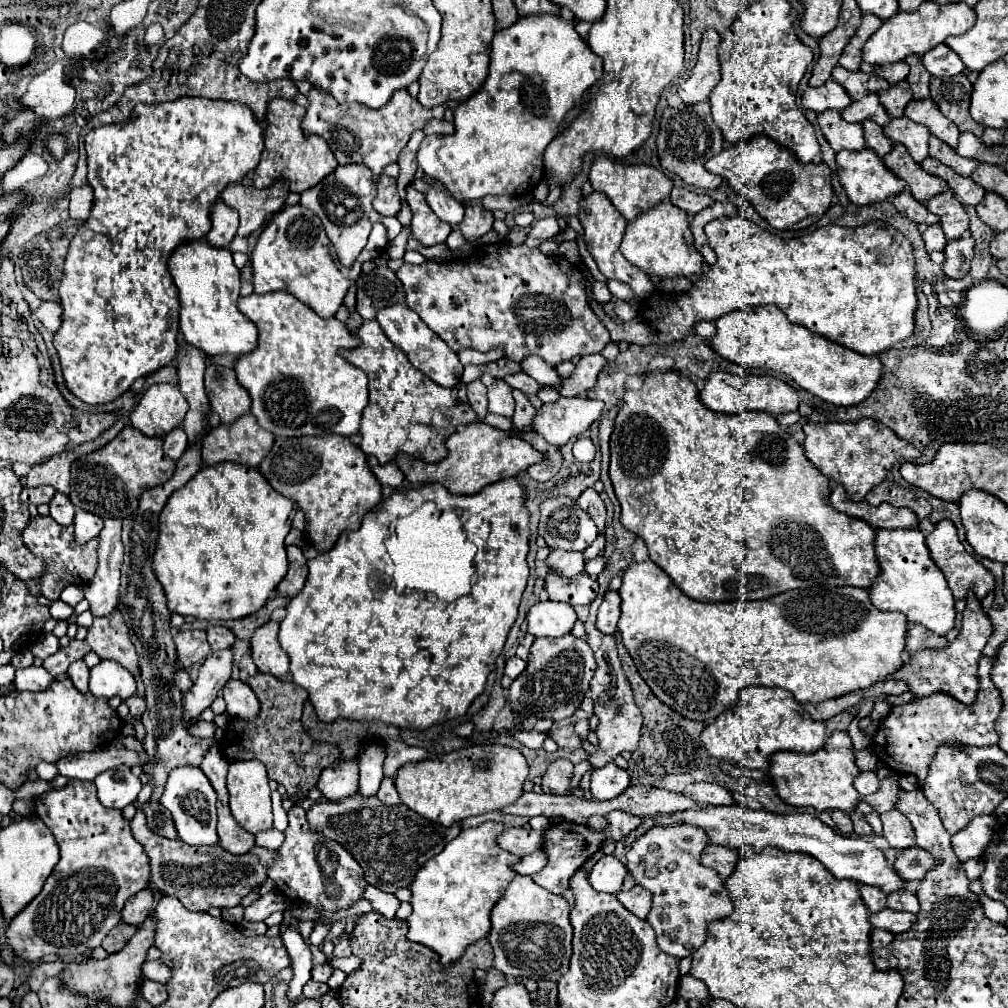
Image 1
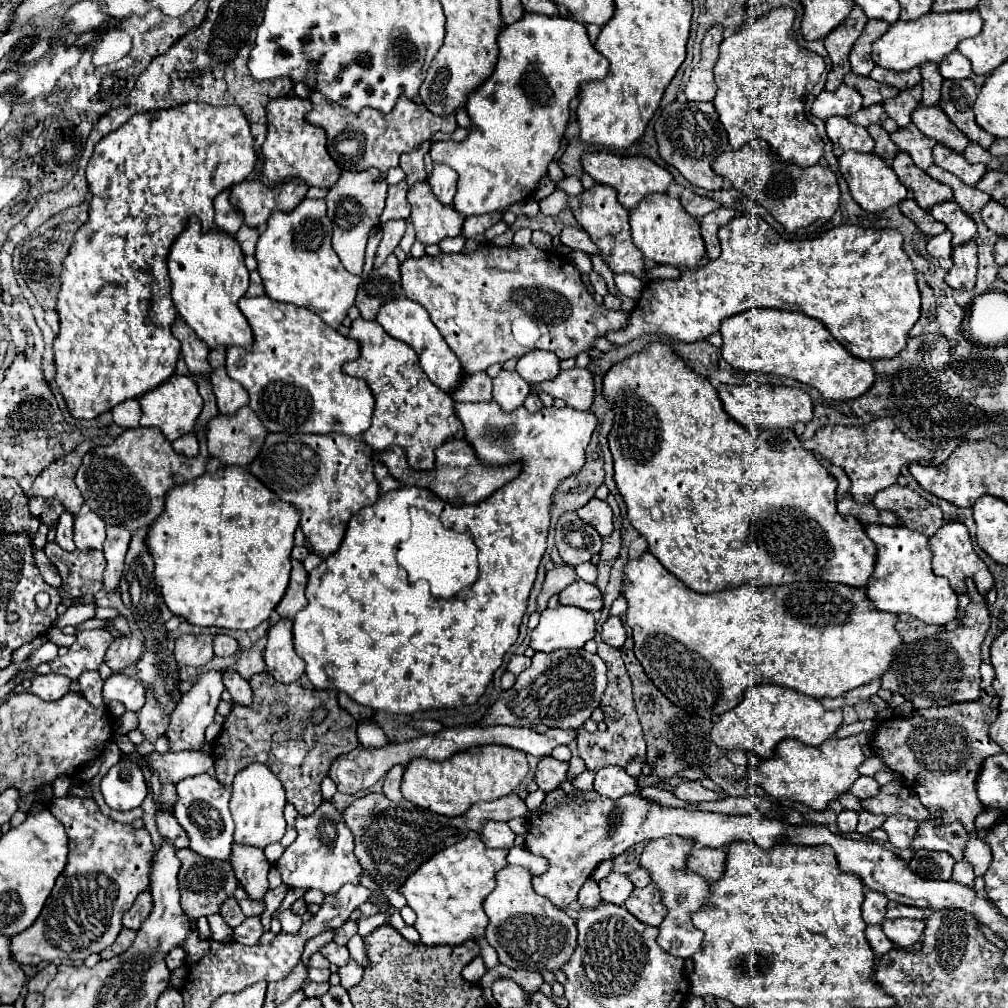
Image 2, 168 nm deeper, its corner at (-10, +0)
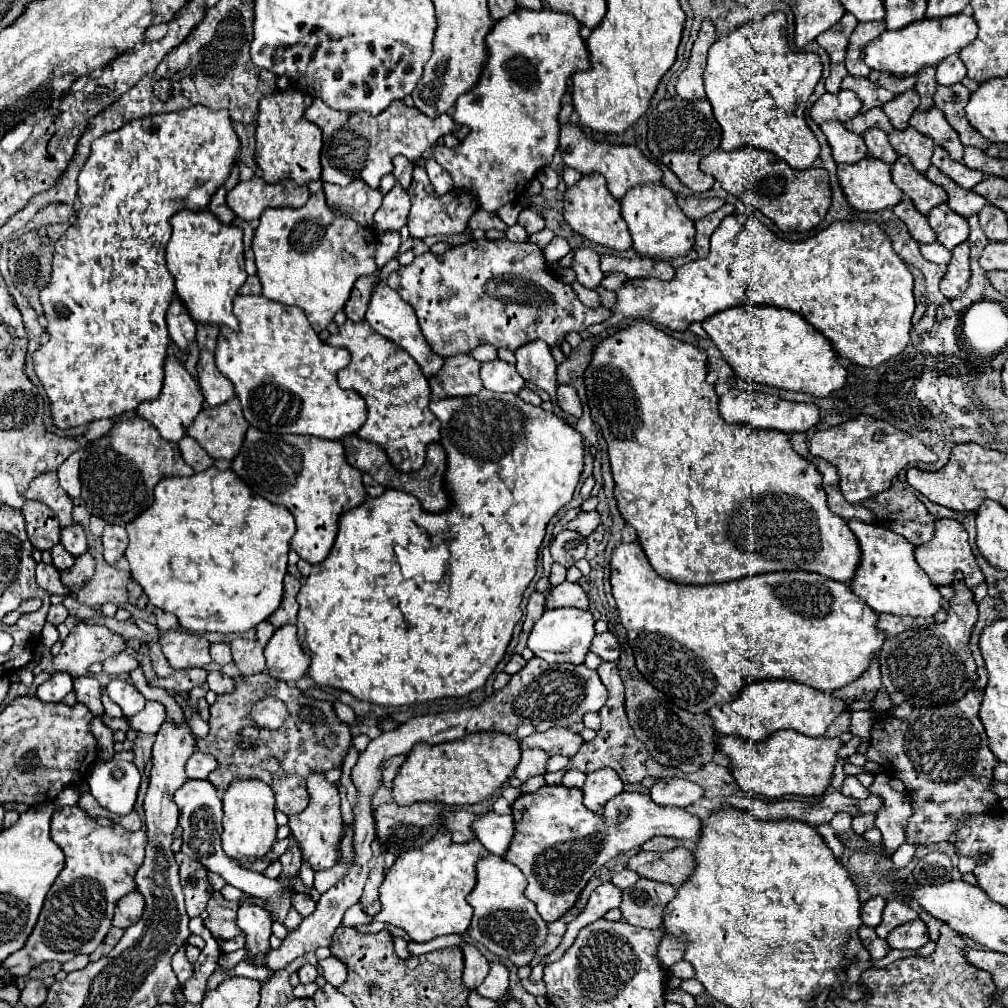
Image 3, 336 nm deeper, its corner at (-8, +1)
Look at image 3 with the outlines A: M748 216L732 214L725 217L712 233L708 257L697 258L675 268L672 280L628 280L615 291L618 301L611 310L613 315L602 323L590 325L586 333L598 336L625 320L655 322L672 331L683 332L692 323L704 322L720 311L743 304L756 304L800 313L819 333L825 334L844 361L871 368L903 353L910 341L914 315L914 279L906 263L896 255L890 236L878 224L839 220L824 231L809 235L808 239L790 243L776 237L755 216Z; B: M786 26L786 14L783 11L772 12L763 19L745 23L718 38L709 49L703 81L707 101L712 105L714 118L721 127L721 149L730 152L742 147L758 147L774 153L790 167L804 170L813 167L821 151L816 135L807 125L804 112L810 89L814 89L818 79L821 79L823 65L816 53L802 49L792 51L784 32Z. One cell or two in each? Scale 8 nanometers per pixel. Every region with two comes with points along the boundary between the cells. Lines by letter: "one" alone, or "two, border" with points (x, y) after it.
A: one
B: one

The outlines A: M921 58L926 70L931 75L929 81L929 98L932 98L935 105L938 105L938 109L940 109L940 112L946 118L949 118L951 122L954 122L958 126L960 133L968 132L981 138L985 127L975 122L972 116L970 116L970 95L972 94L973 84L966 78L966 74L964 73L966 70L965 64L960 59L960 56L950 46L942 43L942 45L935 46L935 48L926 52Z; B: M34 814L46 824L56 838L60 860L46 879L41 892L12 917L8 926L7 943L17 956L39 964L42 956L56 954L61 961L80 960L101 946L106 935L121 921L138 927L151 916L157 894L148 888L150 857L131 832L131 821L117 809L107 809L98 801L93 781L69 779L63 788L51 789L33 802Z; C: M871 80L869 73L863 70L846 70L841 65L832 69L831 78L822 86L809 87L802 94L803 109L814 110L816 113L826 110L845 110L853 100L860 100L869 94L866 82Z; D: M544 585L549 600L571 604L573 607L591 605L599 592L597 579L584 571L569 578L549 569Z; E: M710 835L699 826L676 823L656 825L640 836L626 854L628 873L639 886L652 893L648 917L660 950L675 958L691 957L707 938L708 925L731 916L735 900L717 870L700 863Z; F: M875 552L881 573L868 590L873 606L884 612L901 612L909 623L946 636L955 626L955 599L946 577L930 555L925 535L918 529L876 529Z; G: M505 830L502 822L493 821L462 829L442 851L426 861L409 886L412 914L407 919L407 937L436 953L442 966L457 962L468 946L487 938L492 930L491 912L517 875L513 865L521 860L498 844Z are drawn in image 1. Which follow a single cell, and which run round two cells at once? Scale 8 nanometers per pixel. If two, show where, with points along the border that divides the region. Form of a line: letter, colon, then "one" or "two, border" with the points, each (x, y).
A: two, border (963, 73), (947, 76), (931, 77)
B: two, border (146, 887), (134, 893), (125, 902), (121, 909), (121, 918), (123, 920)
C: two, border (831, 78), (843, 89), (854, 99)
D: one
E: one
F: one
G: one

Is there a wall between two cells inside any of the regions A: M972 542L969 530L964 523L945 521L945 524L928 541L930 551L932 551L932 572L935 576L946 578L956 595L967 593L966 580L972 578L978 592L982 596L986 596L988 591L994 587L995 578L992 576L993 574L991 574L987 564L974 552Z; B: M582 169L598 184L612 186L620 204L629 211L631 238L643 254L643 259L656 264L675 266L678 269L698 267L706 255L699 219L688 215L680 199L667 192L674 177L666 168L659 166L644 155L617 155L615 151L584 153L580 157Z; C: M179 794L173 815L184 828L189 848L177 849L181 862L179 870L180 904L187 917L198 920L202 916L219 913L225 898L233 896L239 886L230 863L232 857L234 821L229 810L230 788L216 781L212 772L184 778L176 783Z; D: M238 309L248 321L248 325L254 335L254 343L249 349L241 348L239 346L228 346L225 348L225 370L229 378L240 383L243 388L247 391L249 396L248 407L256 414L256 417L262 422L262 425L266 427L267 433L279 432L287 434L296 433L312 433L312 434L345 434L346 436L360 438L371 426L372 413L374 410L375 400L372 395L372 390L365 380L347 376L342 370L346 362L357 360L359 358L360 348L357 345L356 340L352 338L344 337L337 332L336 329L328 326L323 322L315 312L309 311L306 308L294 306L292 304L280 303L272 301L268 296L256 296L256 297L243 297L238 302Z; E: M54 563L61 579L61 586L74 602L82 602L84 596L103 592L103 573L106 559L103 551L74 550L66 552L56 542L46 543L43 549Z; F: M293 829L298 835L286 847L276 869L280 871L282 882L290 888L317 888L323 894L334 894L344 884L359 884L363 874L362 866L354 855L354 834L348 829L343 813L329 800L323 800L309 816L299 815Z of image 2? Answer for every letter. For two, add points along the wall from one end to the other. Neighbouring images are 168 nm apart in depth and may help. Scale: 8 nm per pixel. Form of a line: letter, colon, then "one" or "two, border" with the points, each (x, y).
A: one
B: two, border (665, 193), (657, 191), (648, 193), (629, 211)
C: two, border (189, 846), (194, 852), (205, 857), (229, 862)
D: one
E: one
F: one

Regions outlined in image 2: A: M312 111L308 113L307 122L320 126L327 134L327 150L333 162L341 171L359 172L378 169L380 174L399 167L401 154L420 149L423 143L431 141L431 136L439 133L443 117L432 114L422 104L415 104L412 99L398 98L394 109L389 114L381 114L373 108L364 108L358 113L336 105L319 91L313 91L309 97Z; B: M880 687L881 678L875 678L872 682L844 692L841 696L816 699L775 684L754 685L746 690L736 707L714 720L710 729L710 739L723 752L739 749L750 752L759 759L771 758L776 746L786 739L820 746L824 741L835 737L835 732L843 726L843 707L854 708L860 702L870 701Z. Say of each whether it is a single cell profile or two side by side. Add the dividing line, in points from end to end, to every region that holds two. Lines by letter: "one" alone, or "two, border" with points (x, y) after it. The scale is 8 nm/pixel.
A: one
B: two, border (820, 699), (819, 701), (828, 709), (842, 709)

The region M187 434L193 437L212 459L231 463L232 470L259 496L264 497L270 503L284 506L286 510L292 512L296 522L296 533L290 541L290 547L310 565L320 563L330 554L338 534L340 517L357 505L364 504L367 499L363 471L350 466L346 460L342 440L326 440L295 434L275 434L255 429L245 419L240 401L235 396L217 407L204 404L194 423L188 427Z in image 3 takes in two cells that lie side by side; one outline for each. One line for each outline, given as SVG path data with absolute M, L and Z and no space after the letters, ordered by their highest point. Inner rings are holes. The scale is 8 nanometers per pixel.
M234 396L234 398L222 403L222 405L217 405L217 407L204 404L194 423L188 427L187 434L193 437L212 459L231 463L239 450L242 449L247 430L250 427L249 421L243 415L240 401Z
M250 427L231 468L259 496L292 512L296 533L290 547L310 565L320 563L330 554L340 517L367 499L363 471L350 466L342 440L275 434Z

